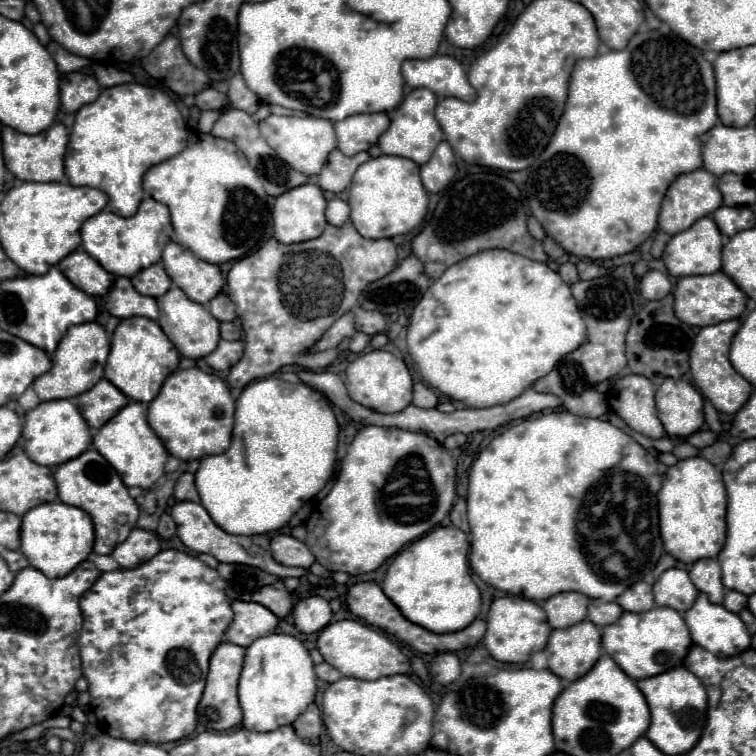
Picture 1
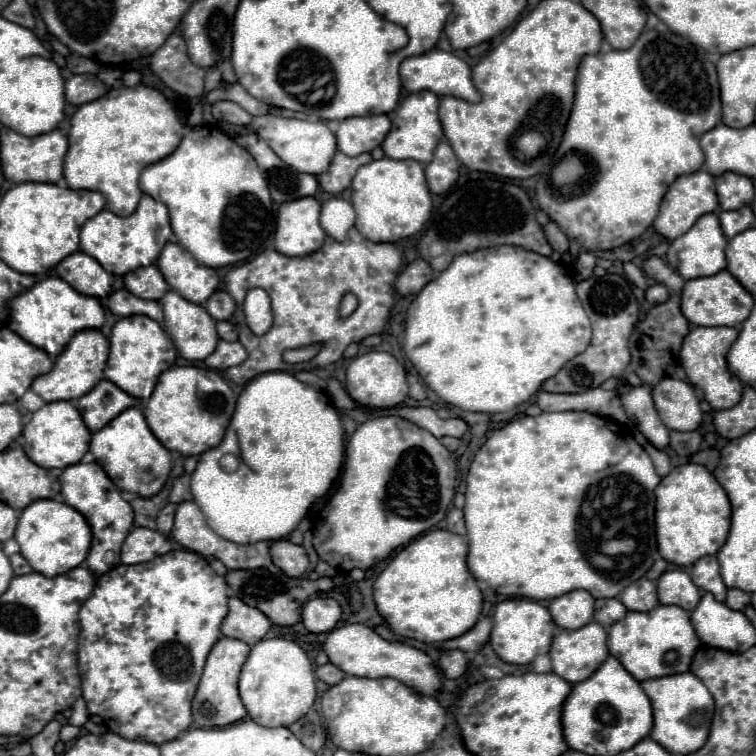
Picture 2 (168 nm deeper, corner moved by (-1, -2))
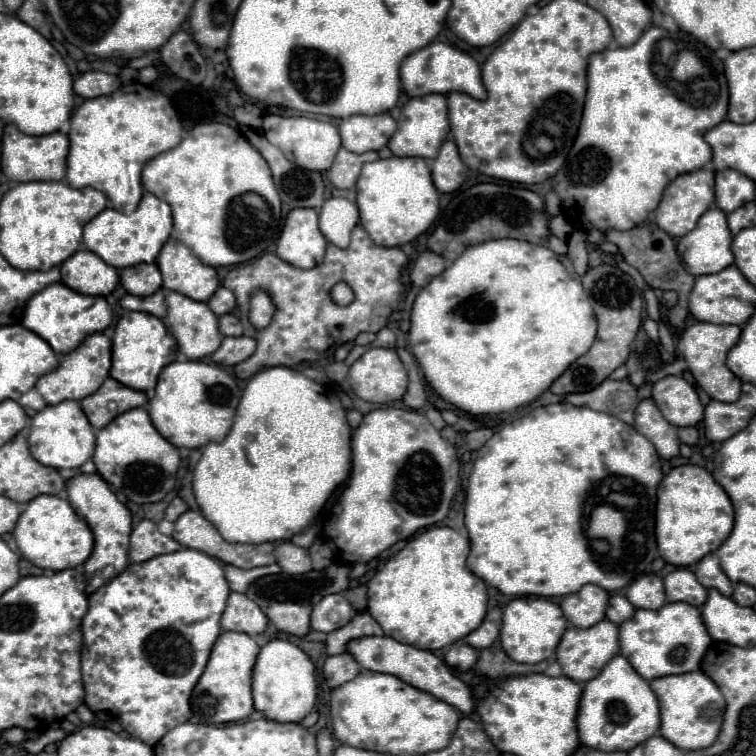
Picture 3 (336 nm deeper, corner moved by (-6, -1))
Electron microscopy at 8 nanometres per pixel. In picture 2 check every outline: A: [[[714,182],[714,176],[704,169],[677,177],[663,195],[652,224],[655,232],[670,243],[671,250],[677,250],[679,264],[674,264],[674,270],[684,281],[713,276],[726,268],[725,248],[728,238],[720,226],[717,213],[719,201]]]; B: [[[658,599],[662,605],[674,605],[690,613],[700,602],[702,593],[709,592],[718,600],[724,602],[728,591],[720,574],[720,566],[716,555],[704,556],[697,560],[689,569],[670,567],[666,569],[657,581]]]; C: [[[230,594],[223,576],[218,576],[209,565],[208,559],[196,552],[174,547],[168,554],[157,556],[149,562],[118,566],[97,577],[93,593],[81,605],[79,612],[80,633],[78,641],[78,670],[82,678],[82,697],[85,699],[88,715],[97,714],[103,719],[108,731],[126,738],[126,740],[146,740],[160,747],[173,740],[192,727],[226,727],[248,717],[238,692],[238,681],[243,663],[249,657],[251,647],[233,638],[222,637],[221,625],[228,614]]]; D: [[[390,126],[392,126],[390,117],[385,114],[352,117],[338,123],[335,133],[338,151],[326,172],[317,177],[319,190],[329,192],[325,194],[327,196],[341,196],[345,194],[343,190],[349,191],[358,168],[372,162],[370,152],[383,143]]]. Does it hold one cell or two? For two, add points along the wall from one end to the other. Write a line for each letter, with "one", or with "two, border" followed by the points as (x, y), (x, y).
A: two, border (716, 212), (710, 211), (705, 213), (685, 233), (669, 242)
B: two, border (688, 569), (692, 582), (703, 591)
C: two, border (222, 637), (206, 656), (196, 692), (192, 698), (191, 714), (193, 726)
D: two, border (337, 151), (351, 156), (364, 152), (369, 153)

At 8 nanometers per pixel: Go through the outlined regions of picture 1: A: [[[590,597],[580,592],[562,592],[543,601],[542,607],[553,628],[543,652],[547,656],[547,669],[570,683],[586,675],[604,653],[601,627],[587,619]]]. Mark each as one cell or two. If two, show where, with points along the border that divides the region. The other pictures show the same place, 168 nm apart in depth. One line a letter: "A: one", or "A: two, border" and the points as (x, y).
A: two, border (586, 619), (581, 619), (567, 627), (553, 629)

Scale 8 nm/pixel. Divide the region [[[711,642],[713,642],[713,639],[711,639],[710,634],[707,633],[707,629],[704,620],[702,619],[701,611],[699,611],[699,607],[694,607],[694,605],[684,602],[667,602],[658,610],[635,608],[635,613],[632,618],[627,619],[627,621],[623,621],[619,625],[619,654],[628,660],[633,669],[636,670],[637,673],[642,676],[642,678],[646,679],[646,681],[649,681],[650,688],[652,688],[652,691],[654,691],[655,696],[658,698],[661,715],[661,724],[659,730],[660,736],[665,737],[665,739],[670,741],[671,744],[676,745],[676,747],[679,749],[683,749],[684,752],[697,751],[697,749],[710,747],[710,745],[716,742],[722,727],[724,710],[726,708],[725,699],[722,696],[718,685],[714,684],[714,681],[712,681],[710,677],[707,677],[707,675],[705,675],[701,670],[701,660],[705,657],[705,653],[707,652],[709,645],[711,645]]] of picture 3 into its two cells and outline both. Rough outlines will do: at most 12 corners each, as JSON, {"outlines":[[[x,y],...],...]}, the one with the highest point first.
{"outlines":[[[699,607],[635,608],[619,654],[646,681],[701,670]],[[702,670],[658,677],[660,736],[716,742],[726,702]]]}

